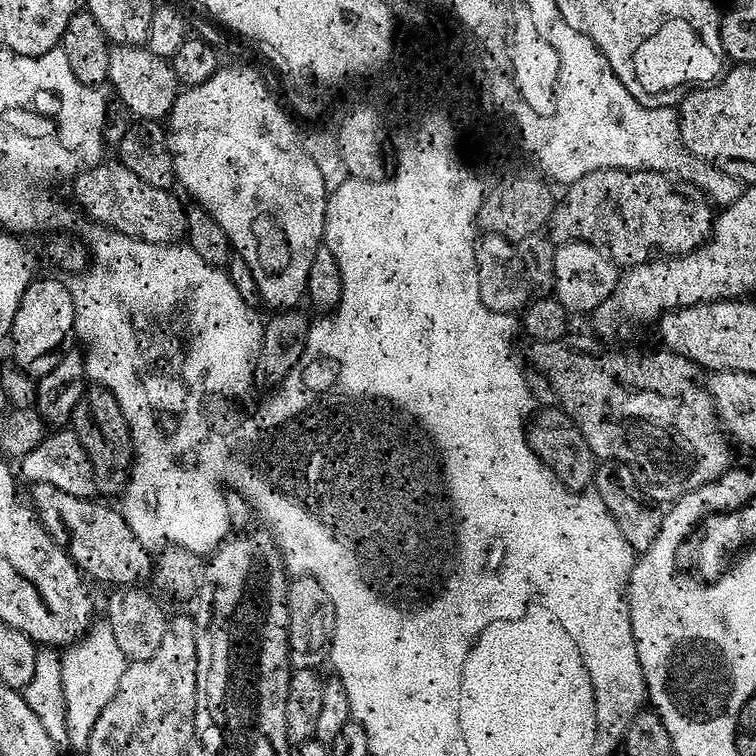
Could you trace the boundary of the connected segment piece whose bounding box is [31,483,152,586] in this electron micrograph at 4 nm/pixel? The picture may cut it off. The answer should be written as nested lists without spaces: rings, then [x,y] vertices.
[[[33,483],[32,500],[35,515],[48,535],[57,542],[66,543],[66,551],[83,572],[85,577],[94,576],[106,584],[130,586],[149,573],[151,559],[146,545],[130,530],[124,520],[123,511],[111,508],[108,504],[99,504],[88,496],[66,494],[66,490],[58,490],[53,484]]]

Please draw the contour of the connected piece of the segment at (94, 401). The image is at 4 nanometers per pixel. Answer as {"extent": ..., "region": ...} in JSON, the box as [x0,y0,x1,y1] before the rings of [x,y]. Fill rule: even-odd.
{"extent":[70,382,134,492],"region":[[[92,382],[85,387],[84,397],[78,402],[78,406],[74,406],[74,414],[70,421],[71,431],[75,432],[76,440],[82,446],[82,450],[86,450],[86,454],[90,458],[92,468],[96,472],[96,484],[104,487],[106,491],[112,492],[126,480],[126,473],[129,471],[130,465],[134,459],[132,451],[132,435],[128,429],[126,422],[126,414],[122,414],[122,406],[118,406],[118,398],[114,398],[112,391],[104,384]]]}

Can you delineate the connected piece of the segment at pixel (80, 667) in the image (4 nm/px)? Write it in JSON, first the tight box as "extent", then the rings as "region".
{"extent":[60,622,126,750],"region":[[[106,622],[95,624],[75,642],[69,643],[60,658],[64,709],[68,723],[67,743],[80,750],[87,749],[90,730],[94,730],[94,722],[98,722],[98,714],[102,714],[106,702],[114,698],[114,690],[118,690],[118,682],[122,682],[126,667],[122,650],[118,650],[118,641],[114,638],[114,630]]]}

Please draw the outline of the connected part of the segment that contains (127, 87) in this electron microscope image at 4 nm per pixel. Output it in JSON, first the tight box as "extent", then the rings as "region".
{"extent":[107,44,178,122],"region":[[[134,44],[113,47],[107,53],[107,58],[107,83],[112,83],[113,90],[120,95],[119,103],[133,117],[160,122],[171,113],[176,103],[178,86],[165,59],[155,56],[147,47]]]}

